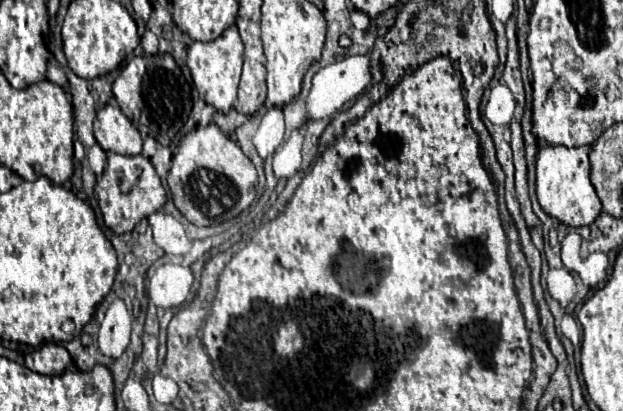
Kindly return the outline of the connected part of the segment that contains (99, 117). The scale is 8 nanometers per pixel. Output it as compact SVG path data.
M104 106L94 118L94 138L104 152L134 156L142 150L142 138L118 106Z

